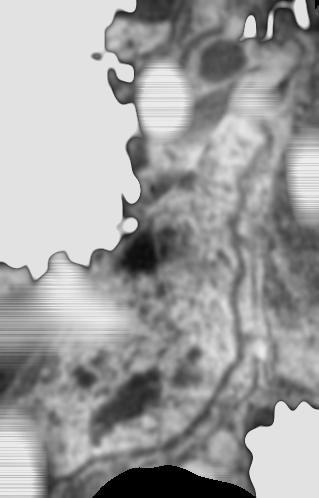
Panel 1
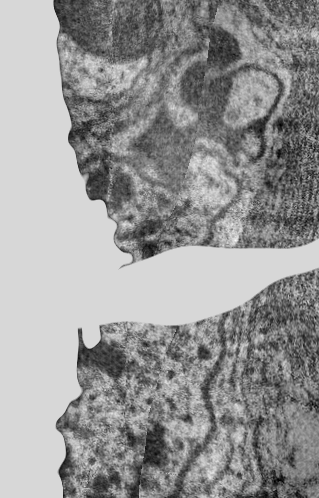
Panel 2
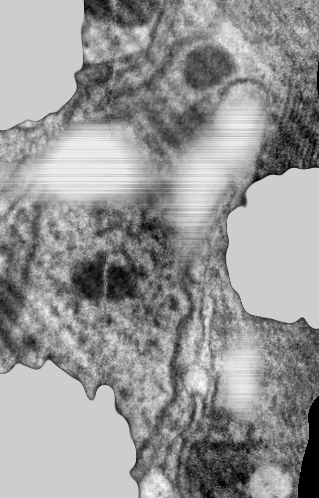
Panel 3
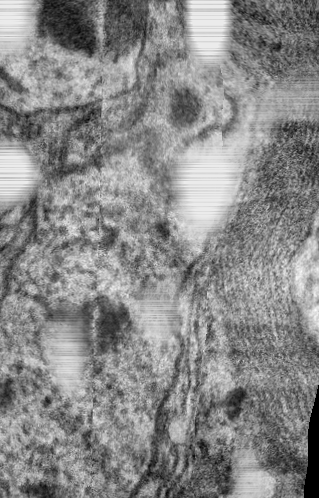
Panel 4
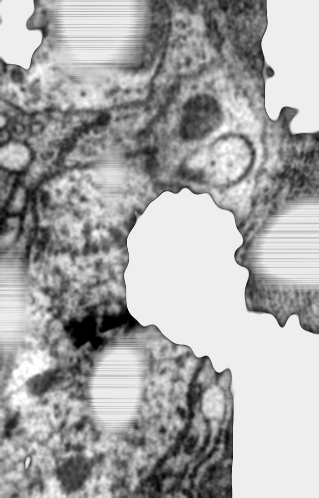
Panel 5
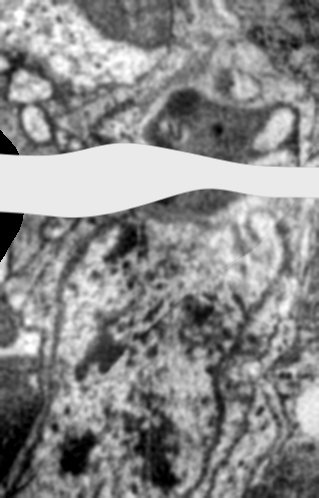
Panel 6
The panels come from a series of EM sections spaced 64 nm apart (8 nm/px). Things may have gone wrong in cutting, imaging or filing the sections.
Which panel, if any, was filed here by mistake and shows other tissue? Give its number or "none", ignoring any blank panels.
none

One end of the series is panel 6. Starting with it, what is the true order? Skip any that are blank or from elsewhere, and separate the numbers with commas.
6, 2, 1, 3, 5, 4

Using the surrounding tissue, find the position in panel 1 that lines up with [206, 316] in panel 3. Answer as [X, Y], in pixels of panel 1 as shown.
[258, 280]

